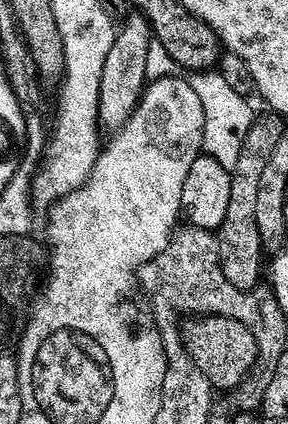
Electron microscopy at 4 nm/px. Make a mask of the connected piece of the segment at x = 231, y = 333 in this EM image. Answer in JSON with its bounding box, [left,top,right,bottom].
[181,313,257,388]

